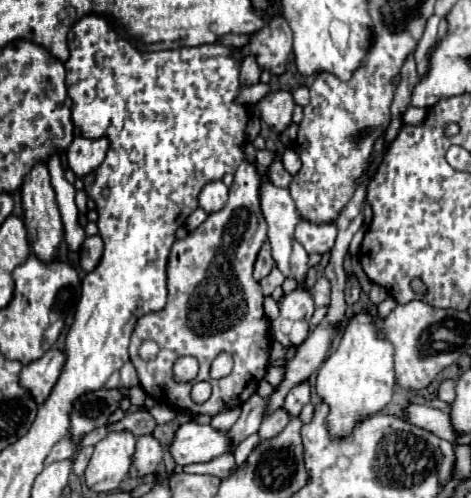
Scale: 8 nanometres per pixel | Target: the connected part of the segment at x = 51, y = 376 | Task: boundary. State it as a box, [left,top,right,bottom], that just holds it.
[21,348,67,404]

